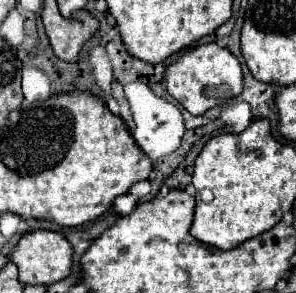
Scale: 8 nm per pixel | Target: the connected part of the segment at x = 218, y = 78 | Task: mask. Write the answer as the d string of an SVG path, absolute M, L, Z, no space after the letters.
M215 42L195 46L189 52L185 52L177 62L167 66L165 88L191 114L203 114L217 104L229 102L243 90L241 66L239 60L227 48L221 48Z

